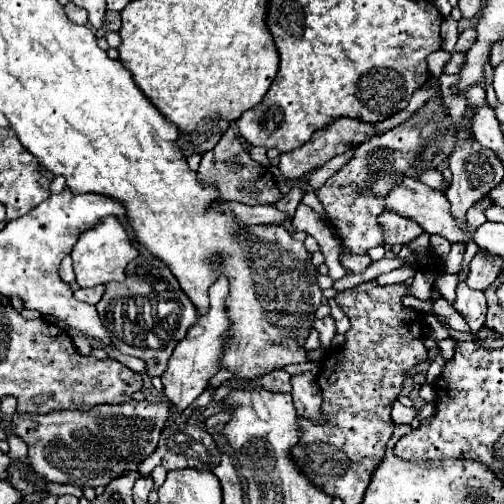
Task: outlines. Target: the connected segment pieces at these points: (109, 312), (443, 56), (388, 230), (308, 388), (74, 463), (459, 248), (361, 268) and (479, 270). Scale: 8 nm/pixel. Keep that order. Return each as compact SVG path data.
M139 246L139 258L127 268L125 282L109 282L105 294L97 304L99 318L107 328L111 342L129 356L147 362L149 376L161 376L167 370L167 360L177 342L187 334L187 328L199 320L199 312L189 296L181 290L177 278L163 260Z
M441 48L441 50L437 50L437 52L433 52L433 54L427 58L429 72L431 72L431 76L433 76L433 78L439 78L439 74L443 72L443 66L449 62L449 58L451 58L451 54L449 54L449 52L445 52L443 48Z
M385 210L379 216L379 222L383 224L385 244L391 244L391 246L393 244L407 244L413 238L417 238L419 234L423 234L423 228L415 220L399 216L397 212L391 212L391 210Z
M303 372L297 376L291 376L291 396L293 404L297 408L297 416L305 416L311 420L321 420L321 388L317 384L315 374Z
M129 400L125 404L117 406L107 406L101 404L99 408L91 408L91 412L83 410L69 410L69 412L51 412L47 416L13 416L13 428L19 432L19 436L25 440L29 446L29 462L37 474L51 482L59 484L75 484L79 488L97 488L97 486L107 486L111 480L119 478L127 466L139 464L145 460L155 448L159 440L159 432L167 422L171 404L169 402L157 402L151 404L147 400L135 402Z
M453 244L451 252L445 256L445 270L447 272L459 272L461 270L461 260L463 260L465 244Z
M343 250L340 252L340 262L345 266L345 268L349 268L351 272L365 272L371 264L371 259L368 255L353 255L348 250Z
M479 250L475 254L475 258L471 260L471 272L467 276L467 286L473 290L487 290L491 286L491 282L499 276L499 272L495 272L495 268L491 268L491 264L483 264L483 260L479 260L479 256L483 256L483 250Z

